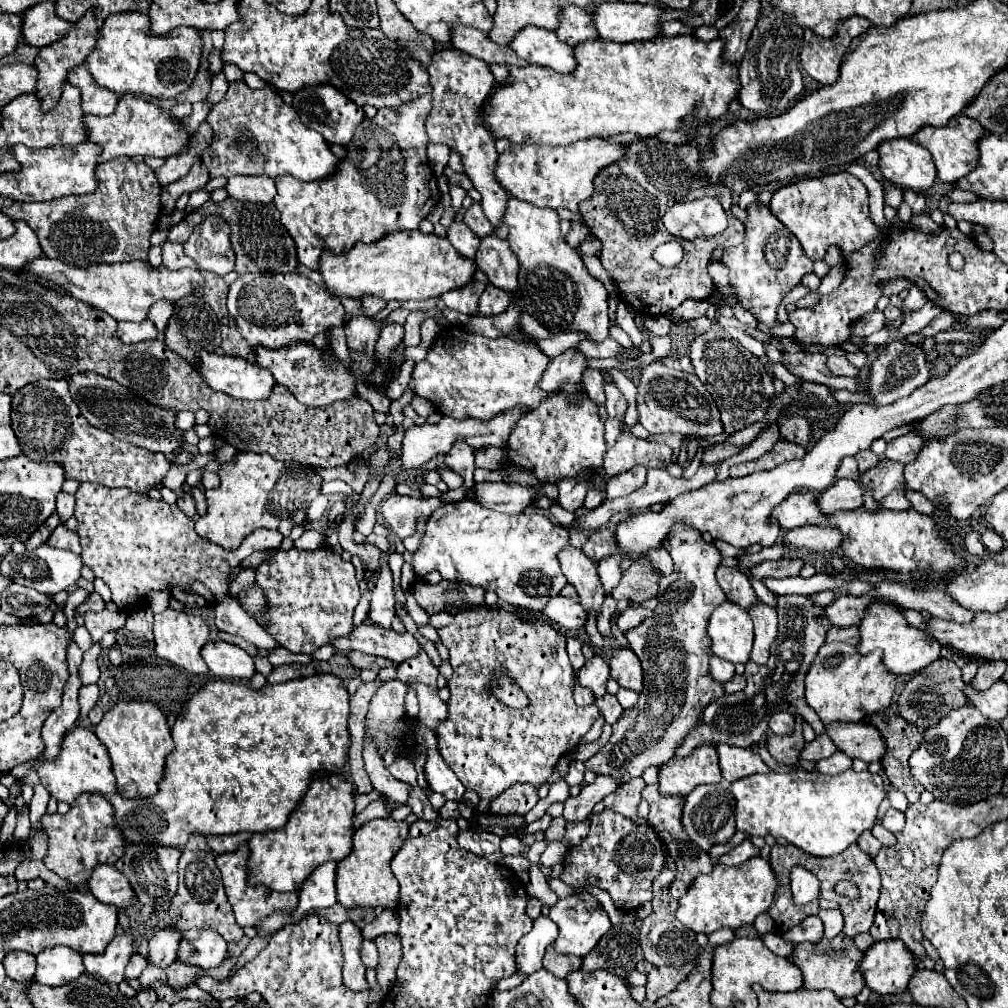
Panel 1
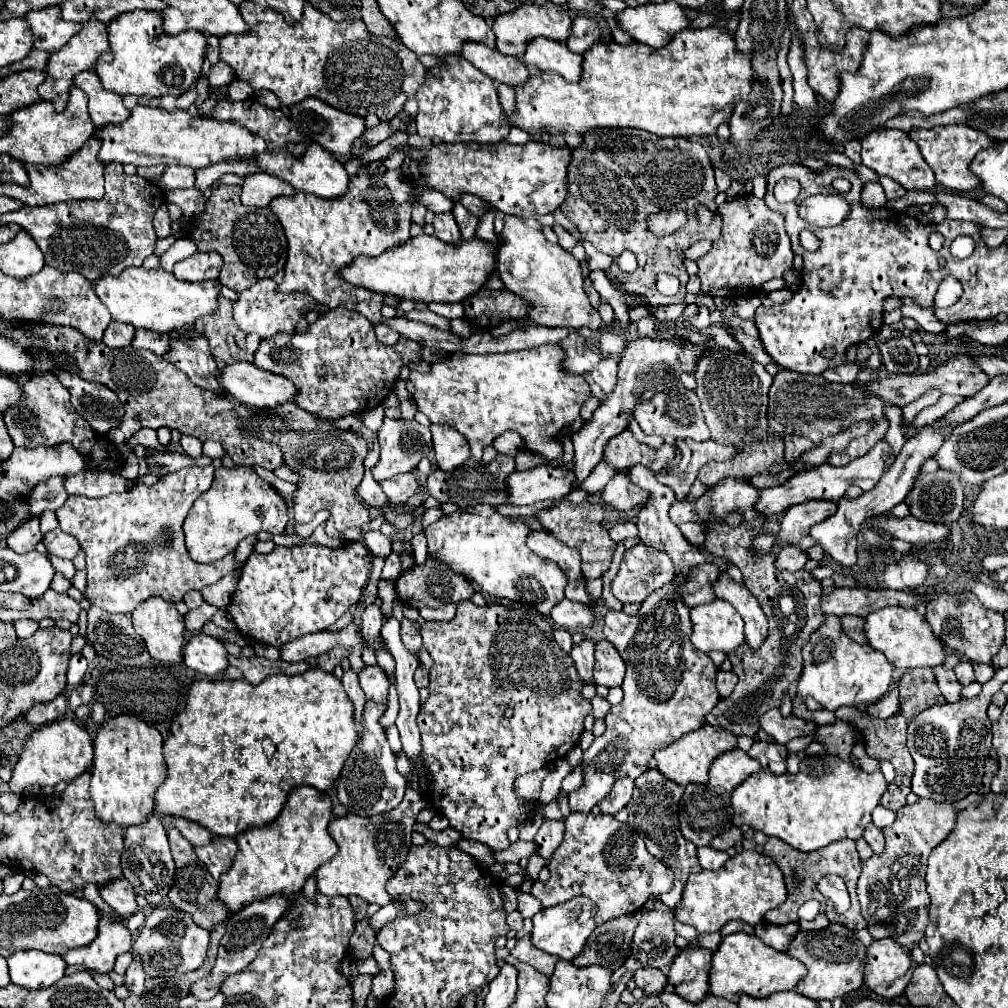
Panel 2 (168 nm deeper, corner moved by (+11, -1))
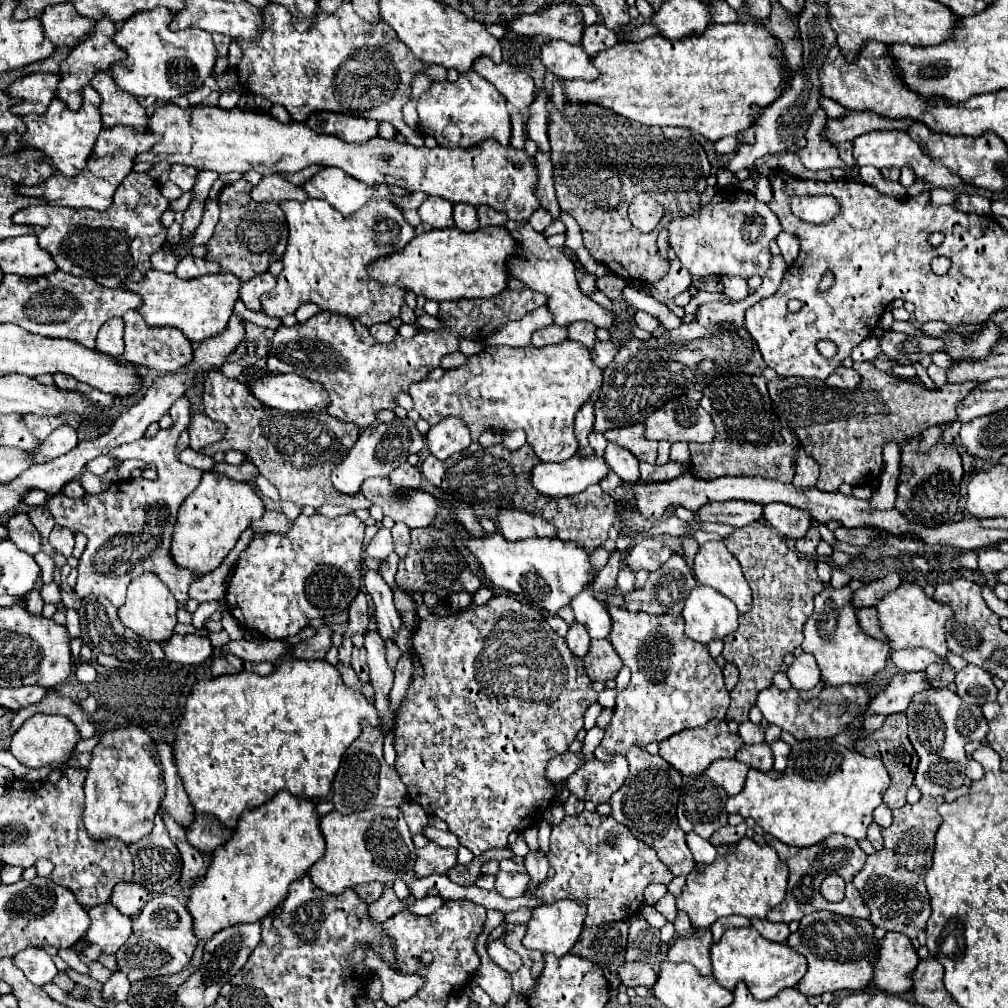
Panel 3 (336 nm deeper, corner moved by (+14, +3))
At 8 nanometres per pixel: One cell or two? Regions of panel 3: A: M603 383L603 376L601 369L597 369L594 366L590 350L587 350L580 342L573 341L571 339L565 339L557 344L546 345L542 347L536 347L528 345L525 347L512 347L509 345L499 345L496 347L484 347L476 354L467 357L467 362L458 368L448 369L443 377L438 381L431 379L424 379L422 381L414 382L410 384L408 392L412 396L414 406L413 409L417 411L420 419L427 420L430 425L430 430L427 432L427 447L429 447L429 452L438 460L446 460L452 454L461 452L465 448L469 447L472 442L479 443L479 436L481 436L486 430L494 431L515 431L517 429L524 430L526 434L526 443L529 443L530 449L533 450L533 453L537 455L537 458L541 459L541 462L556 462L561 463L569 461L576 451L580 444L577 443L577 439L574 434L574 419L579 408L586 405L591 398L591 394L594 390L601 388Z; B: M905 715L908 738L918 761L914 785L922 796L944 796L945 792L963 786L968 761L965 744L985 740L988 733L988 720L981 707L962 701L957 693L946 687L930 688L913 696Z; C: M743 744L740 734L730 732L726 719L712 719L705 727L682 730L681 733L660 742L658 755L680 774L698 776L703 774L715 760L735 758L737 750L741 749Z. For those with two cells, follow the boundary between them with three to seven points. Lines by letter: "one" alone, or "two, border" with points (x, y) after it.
A: two, border (430, 426), (445, 417), (457, 417), (466, 425), (472, 441)
B: one
C: one

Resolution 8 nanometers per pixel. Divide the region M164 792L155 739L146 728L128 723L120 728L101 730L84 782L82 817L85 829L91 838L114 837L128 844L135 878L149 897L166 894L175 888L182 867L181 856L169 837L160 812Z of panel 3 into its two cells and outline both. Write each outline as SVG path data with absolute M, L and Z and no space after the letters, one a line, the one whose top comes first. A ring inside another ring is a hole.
M128 723L120 728L101 730L99 742L92 750L92 758L84 782L82 817L85 829L91 838L104 840L114 837L128 845L144 838L153 830L154 817L160 812L160 800L164 792L162 768L155 739L146 728Z
M161 812L155 814L152 832L144 836L144 838L140 838L139 841L130 843L128 850L131 853L137 883L145 888L149 897L166 894L165 892L169 892L171 888L177 886L182 860L179 851L177 851L164 826Z

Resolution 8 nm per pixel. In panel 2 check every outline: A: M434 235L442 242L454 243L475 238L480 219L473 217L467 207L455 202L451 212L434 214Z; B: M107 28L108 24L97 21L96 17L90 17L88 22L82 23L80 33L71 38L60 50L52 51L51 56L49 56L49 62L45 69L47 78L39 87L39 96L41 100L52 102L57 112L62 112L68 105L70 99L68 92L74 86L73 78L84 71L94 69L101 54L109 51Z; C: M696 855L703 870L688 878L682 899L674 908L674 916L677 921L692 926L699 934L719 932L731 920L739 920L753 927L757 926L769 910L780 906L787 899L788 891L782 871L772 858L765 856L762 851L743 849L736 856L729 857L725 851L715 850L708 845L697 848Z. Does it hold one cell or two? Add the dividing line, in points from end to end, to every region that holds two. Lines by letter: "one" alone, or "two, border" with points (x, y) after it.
A: two, border (452, 211), (451, 213), (458, 226), (460, 236), (463, 239)
B: one
C: two, border (729, 857), (720, 867), (703, 869)

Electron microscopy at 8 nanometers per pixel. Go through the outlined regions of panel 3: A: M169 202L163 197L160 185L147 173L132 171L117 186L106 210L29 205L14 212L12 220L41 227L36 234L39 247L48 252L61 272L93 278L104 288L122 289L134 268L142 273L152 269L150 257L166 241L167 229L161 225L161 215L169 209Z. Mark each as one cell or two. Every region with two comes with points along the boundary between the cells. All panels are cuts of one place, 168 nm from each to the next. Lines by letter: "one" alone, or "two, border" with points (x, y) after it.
A: one

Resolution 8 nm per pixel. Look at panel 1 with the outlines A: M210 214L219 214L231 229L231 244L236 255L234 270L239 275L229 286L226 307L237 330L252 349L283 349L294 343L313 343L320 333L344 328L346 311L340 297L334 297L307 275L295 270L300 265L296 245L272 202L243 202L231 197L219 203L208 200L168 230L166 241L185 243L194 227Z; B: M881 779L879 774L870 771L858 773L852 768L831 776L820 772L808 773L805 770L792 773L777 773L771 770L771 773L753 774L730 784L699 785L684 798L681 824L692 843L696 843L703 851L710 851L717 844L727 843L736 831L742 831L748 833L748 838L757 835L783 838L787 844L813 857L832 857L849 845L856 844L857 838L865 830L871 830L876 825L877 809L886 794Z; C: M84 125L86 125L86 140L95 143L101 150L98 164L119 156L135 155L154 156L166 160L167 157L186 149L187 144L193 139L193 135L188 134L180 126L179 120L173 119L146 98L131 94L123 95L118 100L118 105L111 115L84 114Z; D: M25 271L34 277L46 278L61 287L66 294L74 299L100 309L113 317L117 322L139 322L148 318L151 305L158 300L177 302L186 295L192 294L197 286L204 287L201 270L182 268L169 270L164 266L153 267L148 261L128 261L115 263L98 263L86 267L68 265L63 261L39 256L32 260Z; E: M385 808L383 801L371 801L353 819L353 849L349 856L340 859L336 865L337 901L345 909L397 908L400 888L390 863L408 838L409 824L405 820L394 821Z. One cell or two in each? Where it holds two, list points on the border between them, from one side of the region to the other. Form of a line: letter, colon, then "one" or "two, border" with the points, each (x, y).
A: two, border (295, 271), (291, 270), (283, 273), (245, 272), (239, 275)
B: two, border (727, 784), (728, 791), (734, 798), (734, 827), (736, 830)
C: one
D: one
E: two, border (389, 817), (373, 818), (354, 830)

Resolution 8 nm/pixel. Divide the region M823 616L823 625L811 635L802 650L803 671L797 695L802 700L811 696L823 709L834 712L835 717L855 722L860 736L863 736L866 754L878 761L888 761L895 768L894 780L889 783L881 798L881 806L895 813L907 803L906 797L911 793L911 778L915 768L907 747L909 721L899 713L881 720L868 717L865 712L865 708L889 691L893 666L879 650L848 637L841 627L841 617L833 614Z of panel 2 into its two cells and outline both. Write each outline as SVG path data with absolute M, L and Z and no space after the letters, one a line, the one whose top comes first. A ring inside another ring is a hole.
M833 614L823 616L823 625L811 635L802 650L803 671L797 695L802 700L811 696L830 712L840 706L865 709L889 691L893 666L879 650L848 637L841 627L841 617Z
M840 706L834 711L835 717L841 720L855 722L860 736L863 736L866 754L878 761L888 761L895 768L895 777L889 783L887 790L881 798L881 806L893 810L894 813L906 805L906 797L911 793L911 778L915 768L912 755L907 747L907 726L909 721L902 714L896 713L886 720L868 717L865 709L852 706Z

